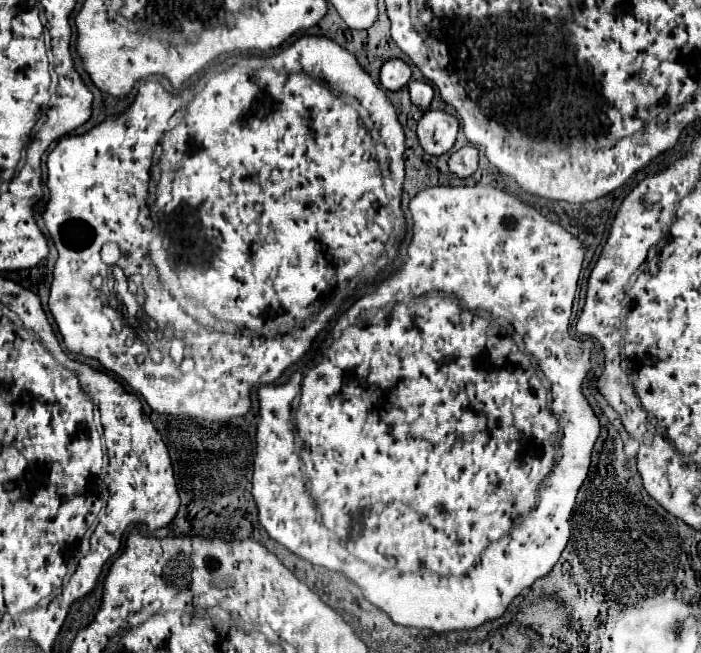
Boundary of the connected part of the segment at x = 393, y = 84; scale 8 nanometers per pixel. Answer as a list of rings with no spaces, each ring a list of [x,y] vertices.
[[[388,60],[388,62],[384,62],[384,66],[380,70],[380,84],[382,84],[382,88],[396,92],[396,90],[400,90],[402,86],[408,84],[410,74],[412,74],[412,70],[406,62]]]

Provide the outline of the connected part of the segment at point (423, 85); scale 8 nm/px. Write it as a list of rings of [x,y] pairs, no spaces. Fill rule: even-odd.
[[[410,82],[408,84],[410,88],[410,98],[412,102],[424,112],[430,108],[430,102],[432,102],[432,96],[434,96],[434,90],[428,82]]]

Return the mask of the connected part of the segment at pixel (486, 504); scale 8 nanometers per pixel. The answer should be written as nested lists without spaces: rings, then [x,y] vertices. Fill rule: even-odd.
[[[480,184],[478,186],[432,186],[432,188],[418,192],[412,198],[408,208],[412,212],[414,230],[412,230],[412,240],[408,244],[406,262],[390,278],[382,280],[374,292],[358,298],[348,308],[348,312],[344,312],[336,320],[336,332],[334,332],[332,346],[328,346],[320,354],[318,364],[314,364],[312,368],[304,372],[304,378],[303,369],[297,369],[285,384],[268,384],[268,386],[258,388],[260,410],[258,410],[258,424],[256,424],[252,498],[256,502],[258,520],[262,528],[268,532],[270,538],[286,546],[292,554],[316,566],[324,566],[328,570],[340,572],[346,580],[350,580],[352,584],[356,584],[362,590],[364,598],[370,604],[380,608],[384,614],[388,614],[394,624],[400,624],[406,628],[420,628],[420,630],[428,628],[436,634],[442,634],[442,632],[454,632],[454,630],[474,630],[482,626],[486,620],[500,618],[506,612],[508,604],[514,600],[514,596],[518,596],[524,588],[530,588],[538,578],[552,572],[554,564],[560,560],[560,554],[566,548],[568,538],[570,538],[572,508],[576,504],[576,494],[582,488],[588,476],[588,470],[590,470],[590,456],[598,440],[600,422],[588,398],[582,392],[582,384],[590,372],[590,346],[586,342],[574,340],[568,332],[578,274],[584,262],[584,244],[576,236],[572,236],[566,228],[562,228],[560,224],[550,222],[536,208],[528,206],[526,202],[512,196],[504,188],[496,188],[496,186],[480,186]],[[540,376],[544,376],[544,380],[550,382],[552,410],[548,406],[548,388],[544,386],[544,380]],[[552,412],[558,416],[562,424],[562,434],[564,434],[560,440],[560,458],[556,460],[554,468],[552,468],[552,462],[556,458],[556,439],[561,434],[561,430]],[[488,556],[496,556],[496,562],[498,558],[504,558],[506,560],[504,568],[498,568],[500,564],[494,566],[492,558],[488,562]]]

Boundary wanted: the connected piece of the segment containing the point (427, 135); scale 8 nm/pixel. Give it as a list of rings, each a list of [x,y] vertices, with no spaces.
[[[428,110],[416,128],[420,146],[432,154],[432,156],[442,156],[446,154],[454,142],[456,142],[456,134],[458,134],[458,120],[442,110]]]

